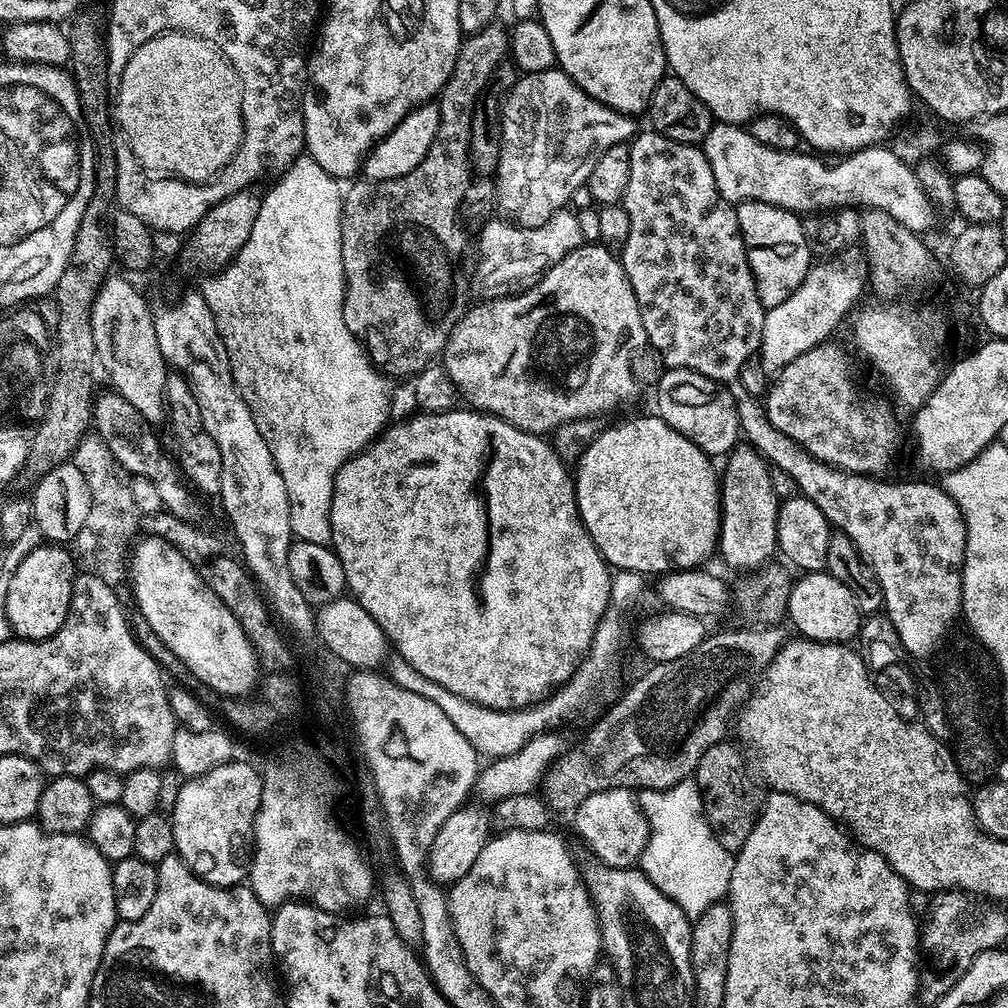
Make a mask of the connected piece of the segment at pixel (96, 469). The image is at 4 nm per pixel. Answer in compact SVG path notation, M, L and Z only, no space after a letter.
M95 434L82 437L70 460L78 466L78 470L82 470L82 478L86 478L86 486L90 486L90 514L86 514L84 527L87 535L96 539L96 556L100 559L101 566L108 568L112 564L116 548L127 549L140 527L142 514L134 503L134 494L130 490L132 476L122 466L122 462L118 462L118 458L110 454L110 446L106 446L106 442L102 442L102 438Z

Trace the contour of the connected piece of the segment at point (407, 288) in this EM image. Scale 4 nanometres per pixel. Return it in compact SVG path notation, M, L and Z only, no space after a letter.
M493 22L471 34L463 37L460 53L456 55L454 70L450 78L445 82L444 88L440 91L438 103L440 106L440 121L438 122L438 132L434 134L434 142L430 142L430 150L426 150L426 156L414 170L408 174L402 174L398 178L386 178L385 180L365 180L357 179L352 189L343 193L344 205L340 215L340 225L342 226L342 266L344 267L344 317L346 326L362 341L372 363L381 372L392 376L415 377L416 373L427 368L443 353L446 342L454 330L454 326L459 322L460 317L466 311L464 300L464 288L456 281L456 275L460 272L460 255L464 252L464 247L468 244L468 236L463 232L462 217L460 214L460 204L464 201L464 195L469 184L474 179L473 169L470 167L468 151L470 150L470 122L474 118L474 106L478 98L484 93L484 88L488 85L489 78L494 74L494 70L500 64L505 63L510 52L510 32L507 27L503 28L500 22Z

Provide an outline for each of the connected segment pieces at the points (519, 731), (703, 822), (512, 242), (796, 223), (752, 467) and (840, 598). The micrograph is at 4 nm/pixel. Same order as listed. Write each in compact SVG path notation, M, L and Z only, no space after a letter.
M620 570L613 575L610 604L604 611L604 617L598 622L598 630L592 639L588 655L580 661L576 673L561 688L557 688L547 700L541 700L533 707L503 712L475 704L473 700L450 694L450 690L438 686L438 682L430 682L430 678L418 674L418 670L414 670L414 666L410 666L406 658L395 654L387 657L387 675L391 676L392 681L398 686L414 694L422 694L422 698L430 698L430 702L434 702L434 706L438 706L438 710L442 710L442 714L446 714L446 718L454 722L454 730L458 730L458 734L462 734L462 738L466 738L466 742L470 742L470 746L474 746L474 750L481 757L509 756L525 748L528 741L533 740L535 736L560 730L556 728L570 723L571 720L591 721L609 707L613 699L612 691L620 680L620 651L624 648L624 623L628 620L628 611L631 610L636 595L644 588L644 580L645 577L639 572Z
M695 779L679 780L669 788L650 788L641 791L638 796L638 807L644 813L648 823L648 840L640 854L638 867L644 875L666 894L689 918L702 915L712 904L721 903L727 897L728 883L732 873L733 853L727 852L714 838L708 820L704 816L704 807Z
M562 207L542 226L522 228L515 222L504 218L488 220L479 229L480 257L476 260L476 273L472 276L472 284L476 287L477 297L499 298L516 296L528 288L535 286L562 258L566 258L574 250L578 250L586 242L582 238L582 229L578 227L575 211Z
M741 200L735 209L744 249L752 267L752 277L756 279L758 298L766 310L778 306L790 294L794 294L814 264L814 253L805 225L797 213L787 212L785 208L766 202Z
M747 442L737 443L723 464L718 552L724 555L725 562L732 568L756 570L768 562L763 560L770 559L772 555L775 557L778 552L776 522L780 505L772 481L772 468Z
M809 572L799 577L801 580L791 585L788 593L788 606L786 609L787 619L792 619L792 624L797 628L799 635L805 640L820 640L824 644L848 644L855 641L860 635L862 613L856 595L845 584L838 582L831 572Z

